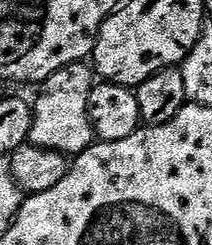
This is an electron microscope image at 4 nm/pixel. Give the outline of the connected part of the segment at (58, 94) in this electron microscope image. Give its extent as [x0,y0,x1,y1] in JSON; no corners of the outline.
[30,62,96,157]

